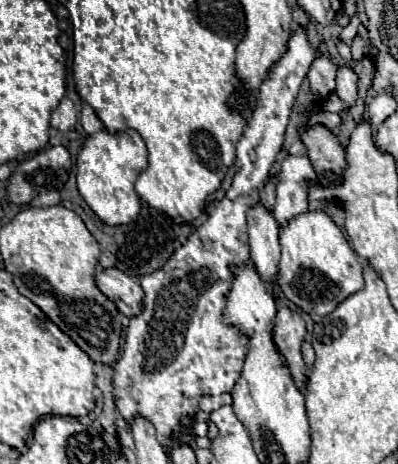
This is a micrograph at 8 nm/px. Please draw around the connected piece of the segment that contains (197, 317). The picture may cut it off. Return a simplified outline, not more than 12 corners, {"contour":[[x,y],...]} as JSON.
{"contour":[[298,26],[238,142],[240,172],[140,278],[114,366],[130,432],[166,448],[230,392],[248,338],[224,324],[258,204],[316,58]]}

